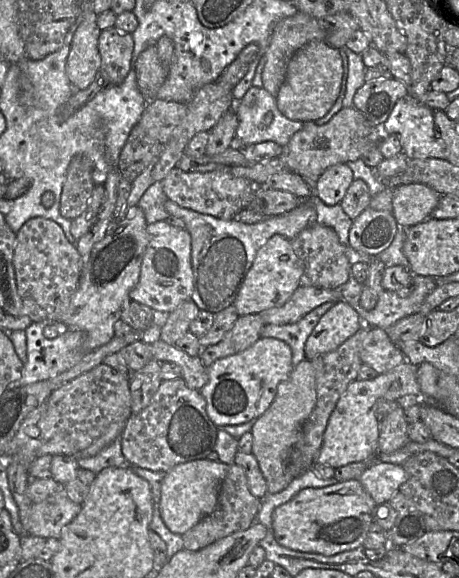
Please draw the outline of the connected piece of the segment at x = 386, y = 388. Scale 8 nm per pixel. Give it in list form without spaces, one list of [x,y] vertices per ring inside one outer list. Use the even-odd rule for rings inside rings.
[[[405,360],[391,371],[377,375],[373,380],[352,381],[329,418],[316,462],[336,469],[354,462],[377,460],[379,439],[377,407],[381,401],[385,400],[397,401],[408,395],[422,396],[417,382],[417,367]]]

